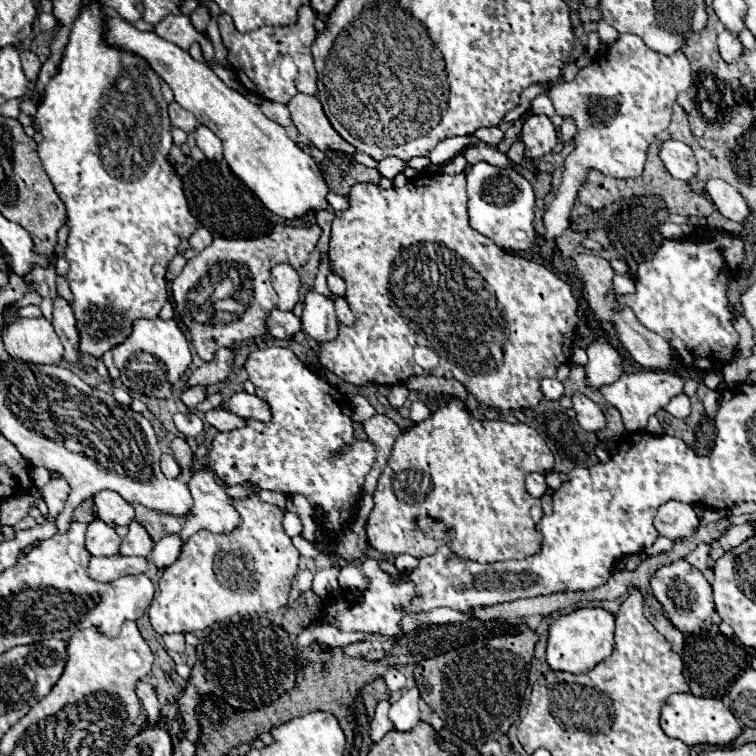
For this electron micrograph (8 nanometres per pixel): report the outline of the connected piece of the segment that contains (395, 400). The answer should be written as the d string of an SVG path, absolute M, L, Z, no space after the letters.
M396 384L394 386L390 386L388 401L390 404L396 408L401 408L406 402L409 395L409 391L406 388L405 384Z

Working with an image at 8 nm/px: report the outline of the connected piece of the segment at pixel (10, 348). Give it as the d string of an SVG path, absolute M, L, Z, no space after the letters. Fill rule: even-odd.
M44 316L4 324L2 338L6 352L28 364L58 364L64 354L60 338L56 338L52 324Z

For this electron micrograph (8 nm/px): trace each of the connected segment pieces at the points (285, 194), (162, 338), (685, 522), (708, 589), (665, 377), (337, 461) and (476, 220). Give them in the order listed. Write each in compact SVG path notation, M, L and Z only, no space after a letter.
M118 16L106 18L106 42L146 58L152 70L170 84L176 102L190 110L200 124L208 126L222 140L224 158L230 170L262 200L270 212L284 220L294 220L330 206L326 200L330 190L314 158L288 138L286 128L274 120L268 120L256 104L240 92L228 88L204 62L196 62L186 50L160 38L156 32L140 32Z
M136 320L132 324L132 334L120 344L114 346L114 366L120 370L120 380L122 384L130 390L130 392L138 392L150 398L170 398L172 396L172 386L180 380L180 376L188 370L190 362L192 362L192 354L190 354L190 344L186 340L186 336L182 334L182 330L178 328L178 324L174 320Z
M670 500L658 508L654 528L660 532L660 536L666 536L670 540L688 538L698 528L698 516L690 504Z
M676 560L670 566L662 566L656 570L656 574L650 578L650 588L654 598L662 604L662 612L666 620L676 626L684 634L700 634L708 632L712 626L712 612L714 612L714 600L712 600L712 586L706 582L706 576L690 566L686 560Z
M644 370L638 374L624 374L618 382L602 386L600 392L612 406L616 406L620 410L626 430L640 432L648 424L648 416L660 412L674 396L678 396L682 392L682 386L684 386L684 380L670 370L668 372Z
M272 346L266 350L256 350L248 356L244 368L248 372L248 380L256 386L256 396L268 404L272 418L270 422L246 418L246 424L242 428L234 428L230 432L218 432L208 452L208 466L226 486L236 486L236 484L244 486L252 482L258 488L276 490L284 496L294 496L294 494L306 496L314 508L324 510L324 514L318 518L320 530L328 538L338 538L344 526L348 526L348 520L352 518L354 506L360 500L364 476L370 472L376 454L368 440L356 442L350 418L350 402L326 380L312 374L290 348Z
M478 162L468 170L468 214L474 230L488 236L496 246L512 252L530 250L534 232L534 192L526 178L514 168L498 168Z

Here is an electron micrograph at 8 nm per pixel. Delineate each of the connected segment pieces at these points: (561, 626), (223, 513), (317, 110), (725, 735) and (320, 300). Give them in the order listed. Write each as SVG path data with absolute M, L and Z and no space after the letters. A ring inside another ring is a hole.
M580 608L570 614L558 616L548 634L546 662L552 670L562 670L570 674L582 674L592 670L614 650L614 616L604 608Z
M210 468L196 470L190 478L190 494L194 498L194 508L184 516L182 542L186 542L198 530L210 530L216 534L230 534L240 526L240 514L232 506L232 498L226 494L224 486L216 482Z
M296 94L288 102L290 118L298 132L306 136L318 150L336 150L336 152L346 152L354 154L356 148L348 144L328 122L326 114L322 112L322 104L316 96L310 94Z
M672 694L664 708L660 718L662 730L670 738L678 738L688 746L696 744L710 744L710 746L728 746L742 734L740 720L722 704L722 700L716 698L698 698L694 694Z
M314 290L306 292L302 326L310 338L316 342L330 342L338 334L338 318L334 310L334 302L330 298L320 296Z

